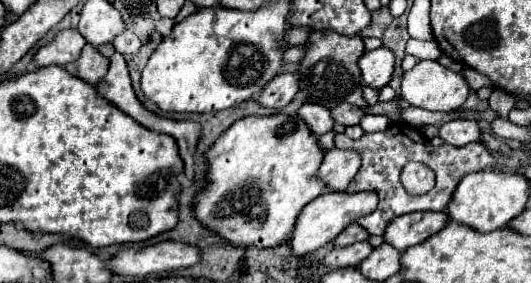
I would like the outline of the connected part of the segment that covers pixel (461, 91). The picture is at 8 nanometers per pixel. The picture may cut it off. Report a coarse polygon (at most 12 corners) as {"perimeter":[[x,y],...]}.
{"perimeter":[[418,62],[400,96],[430,112],[458,110],[468,98],[462,74]]}

